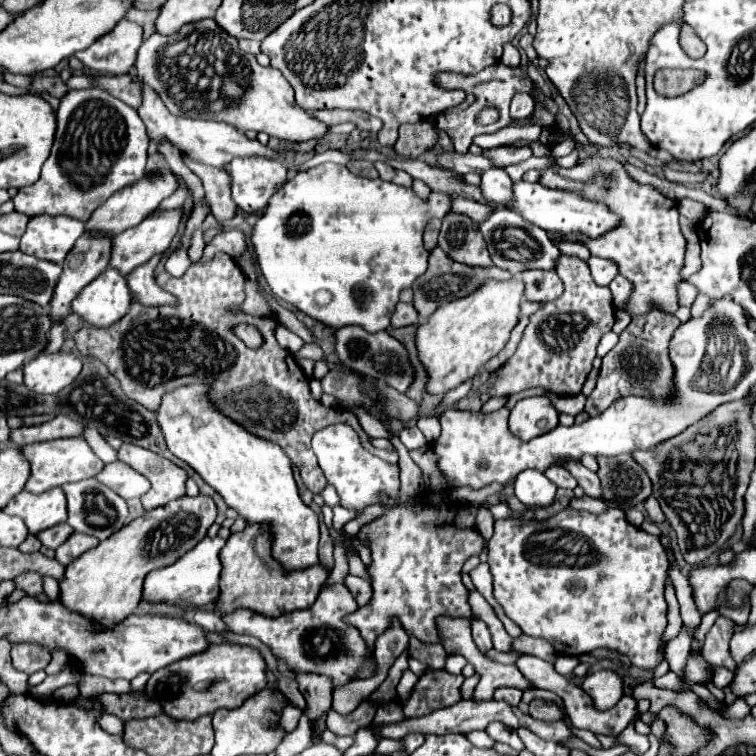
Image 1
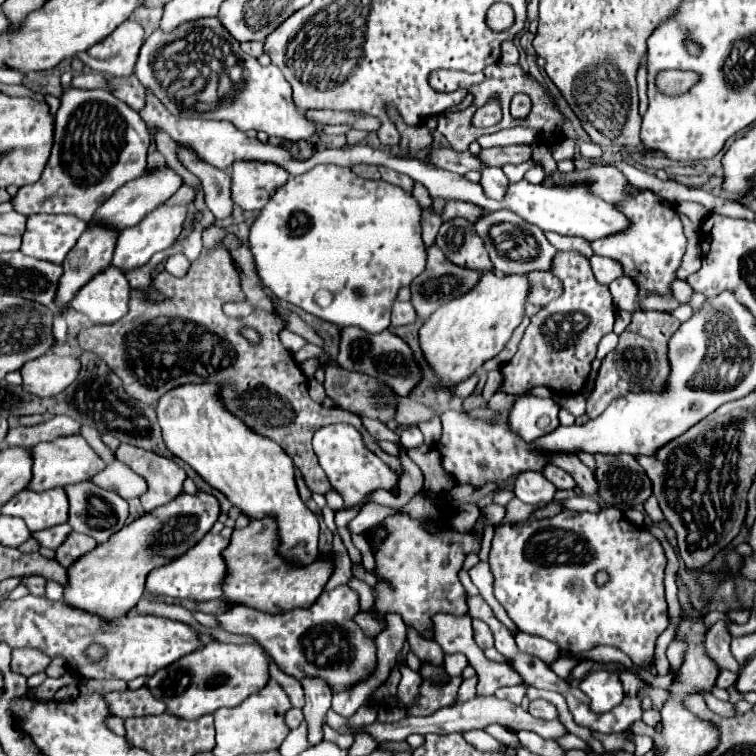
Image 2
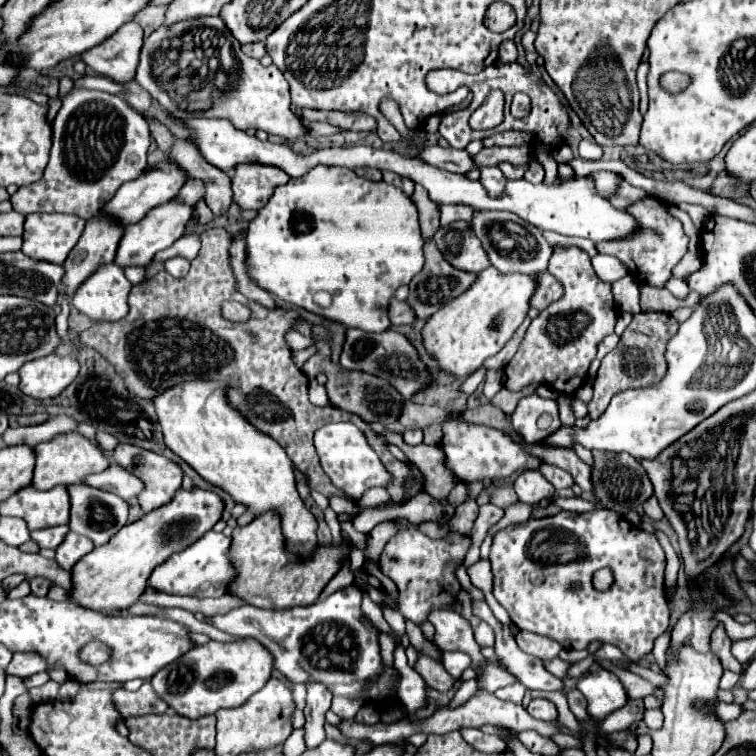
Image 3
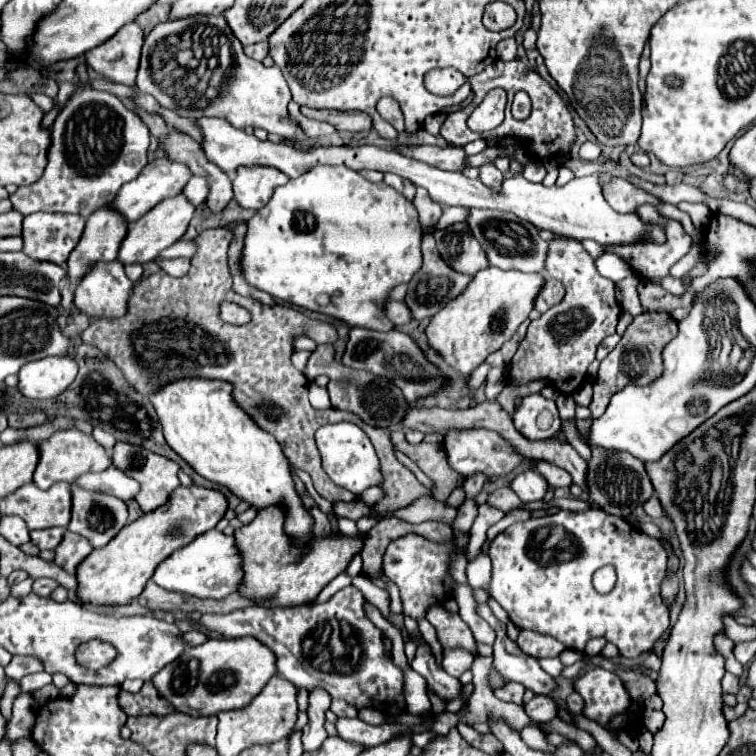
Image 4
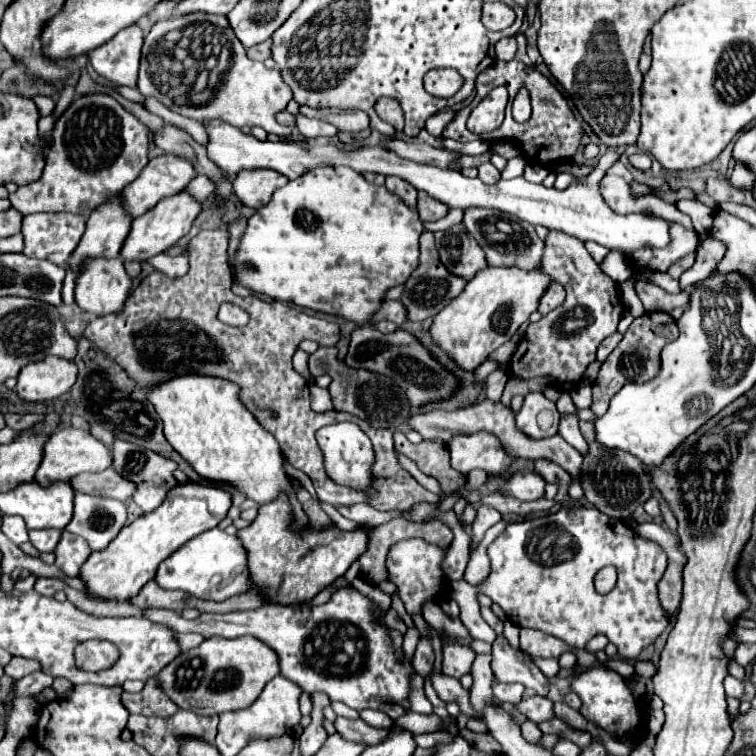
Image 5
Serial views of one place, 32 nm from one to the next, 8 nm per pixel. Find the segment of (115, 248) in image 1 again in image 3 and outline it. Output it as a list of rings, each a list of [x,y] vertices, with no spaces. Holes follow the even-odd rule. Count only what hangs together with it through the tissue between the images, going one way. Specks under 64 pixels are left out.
[[[166,202],[166,204],[156,206],[138,224],[132,224],[132,226],[124,228],[124,234],[122,234],[120,244],[118,244],[118,250],[116,250],[114,264],[122,266],[122,268],[150,264],[150,260],[152,260],[152,256],[156,252],[172,246],[184,234],[184,228],[186,228],[188,220],[190,220],[190,206],[186,206],[186,204]]]

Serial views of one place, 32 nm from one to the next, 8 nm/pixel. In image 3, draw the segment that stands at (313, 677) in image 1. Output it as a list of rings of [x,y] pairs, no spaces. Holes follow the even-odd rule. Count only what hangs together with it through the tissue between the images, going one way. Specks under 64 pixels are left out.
[[[308,682],[306,690],[308,690],[306,708],[304,708],[306,746],[316,748],[324,740],[324,714],[330,710],[332,694],[324,684],[316,684],[316,682]]]

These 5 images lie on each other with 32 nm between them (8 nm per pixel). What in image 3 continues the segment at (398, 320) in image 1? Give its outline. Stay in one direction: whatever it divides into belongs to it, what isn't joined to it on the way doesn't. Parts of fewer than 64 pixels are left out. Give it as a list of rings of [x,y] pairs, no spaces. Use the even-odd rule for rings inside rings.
[[[392,300],[392,310],[390,310],[390,320],[392,326],[402,326],[402,324],[412,324],[416,320],[416,314],[408,302],[398,302]]]

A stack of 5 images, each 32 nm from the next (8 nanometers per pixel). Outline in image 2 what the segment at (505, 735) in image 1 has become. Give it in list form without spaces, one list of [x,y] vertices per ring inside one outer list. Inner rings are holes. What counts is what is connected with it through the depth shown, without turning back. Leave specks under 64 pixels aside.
[[[490,724],[484,730],[490,734],[490,736],[494,736],[498,742],[508,744],[508,746],[512,746],[512,748],[520,748],[518,736],[516,736],[512,730],[508,730],[508,728],[504,728],[504,726],[500,726],[500,724]]]

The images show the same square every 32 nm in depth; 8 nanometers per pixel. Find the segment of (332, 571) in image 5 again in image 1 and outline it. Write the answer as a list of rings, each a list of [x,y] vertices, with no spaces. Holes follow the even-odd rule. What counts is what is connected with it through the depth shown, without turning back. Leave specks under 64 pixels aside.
[[[246,526],[228,538],[220,550],[222,574],[220,574],[220,596],[214,600],[214,608],[220,616],[232,614],[238,608],[258,612],[262,616],[282,616],[294,610],[302,610],[314,604],[324,580],[326,570],[318,564],[306,570],[284,574],[280,564],[270,556],[270,542],[266,526]]]

